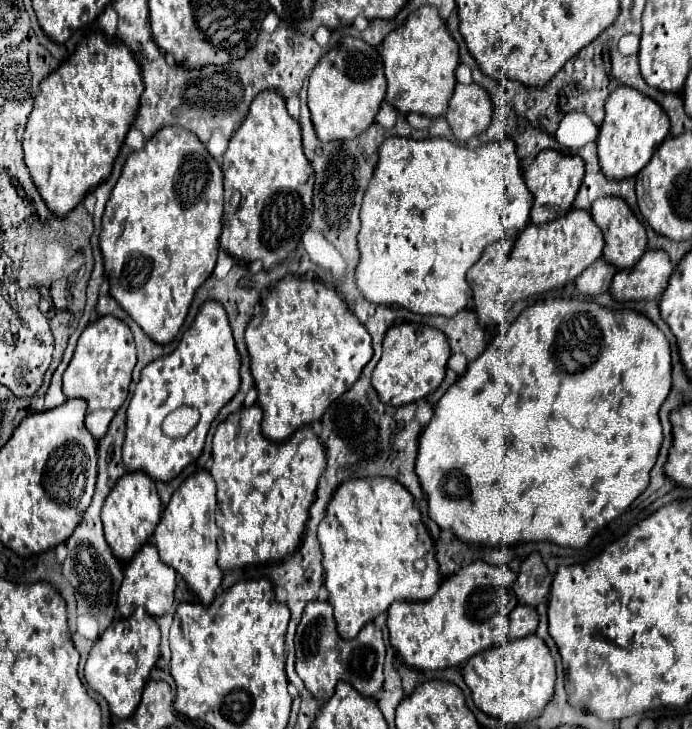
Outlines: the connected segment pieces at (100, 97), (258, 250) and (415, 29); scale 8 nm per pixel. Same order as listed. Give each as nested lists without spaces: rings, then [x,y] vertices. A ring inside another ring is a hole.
[[[96,35],[88,43],[82,43],[74,59],[66,61],[58,71],[50,73],[40,83],[40,93],[34,99],[34,109],[24,129],[24,159],[38,193],[46,201],[48,209],[52,209],[58,217],[68,215],[72,207],[76,207],[110,175],[112,163],[136,117],[142,89],[140,65],[136,63],[132,51],[116,35],[108,39],[104,35]]]
[[[268,89],[262,91],[250,105],[250,111],[238,131],[232,135],[228,151],[224,153],[224,215],[222,215],[222,233],[220,233],[220,247],[228,251],[234,259],[262,261],[264,269],[284,261],[288,255],[294,253],[296,245],[304,229],[310,227],[312,215],[312,185],[314,185],[314,171],[304,157],[302,151],[302,129],[296,119],[292,119],[286,111],[286,103],[282,95]],[[232,191],[240,191],[242,201],[238,207],[230,207]]]
[[[426,5],[426,7],[420,7],[418,11],[410,13],[408,19],[404,21],[404,25],[400,25],[398,29],[394,29],[392,33],[386,35],[386,39],[381,45],[381,57],[384,59],[384,71],[386,71],[386,79],[388,79],[386,101],[394,109],[398,109],[402,113],[420,113],[420,115],[428,115],[428,117],[440,117],[446,113],[448,101],[456,87],[454,71],[460,61],[458,61],[458,45],[450,37],[446,23],[438,15],[438,9]]]

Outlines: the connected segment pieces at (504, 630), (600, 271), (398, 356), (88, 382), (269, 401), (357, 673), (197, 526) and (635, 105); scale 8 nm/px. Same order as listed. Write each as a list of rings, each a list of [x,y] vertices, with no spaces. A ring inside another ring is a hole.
[[[474,561],[454,573],[452,577],[442,579],[436,595],[428,601],[396,601],[388,609],[388,631],[392,647],[402,655],[404,663],[416,669],[448,669],[464,663],[468,657],[508,641],[508,621],[510,613],[516,607],[516,595],[512,585],[516,573],[507,565],[488,565],[484,561]]]
[[[596,259],[590,267],[586,267],[578,279],[576,279],[576,289],[582,295],[600,295],[610,289],[612,277],[616,275],[616,267],[610,265],[604,259]]]
[[[414,323],[390,327],[382,347],[382,357],[372,375],[372,387],[376,389],[380,401],[394,407],[416,403],[418,399],[436,391],[444,379],[446,363],[452,355],[448,349],[448,341],[444,341],[444,333]]]
[[[104,315],[82,331],[72,361],[64,371],[62,391],[68,399],[76,399],[76,397],[86,399],[88,403],[86,429],[94,435],[94,439],[100,439],[106,433],[114,413],[126,401],[134,365],[136,365],[136,345],[132,331],[124,321],[112,315]]]
[[[286,275],[270,289],[262,301],[262,311],[250,319],[244,339],[250,355],[250,371],[258,389],[258,405],[264,409],[264,437],[276,443],[286,441],[300,425],[318,421],[326,407],[354,385],[364,365],[372,359],[372,339],[344,297],[318,279],[310,281],[296,275]]]
[[[310,601],[302,613],[302,621],[296,631],[296,673],[304,681],[306,689],[316,697],[326,701],[332,697],[338,681],[348,681],[360,695],[376,697],[384,685],[384,639],[382,631],[370,621],[366,623],[354,639],[342,639],[336,631],[336,621],[332,615],[332,605],[328,601]]]
[[[198,471],[174,491],[154,533],[160,561],[174,567],[176,573],[182,575],[182,579],[200,597],[204,605],[212,603],[214,593],[222,581],[222,571],[216,563],[218,531],[214,529],[216,525],[214,511],[216,511],[216,485],[208,471]]]
[[[616,87],[606,99],[606,117],[600,125],[598,161],[600,169],[608,179],[628,179],[638,175],[644,165],[652,159],[652,153],[670,135],[670,121],[664,109],[632,87]]]

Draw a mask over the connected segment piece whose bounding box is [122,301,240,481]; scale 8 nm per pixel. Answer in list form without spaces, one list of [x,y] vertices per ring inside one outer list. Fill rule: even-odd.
[[[206,301],[200,307],[192,327],[182,335],[176,351],[152,361],[146,369],[142,369],[140,381],[126,411],[126,439],[122,447],[124,467],[128,471],[144,471],[154,481],[174,479],[186,465],[198,459],[210,423],[236,395],[238,387],[240,357],[234,345],[228,315],[218,301]],[[180,407],[196,409],[200,413],[200,421],[184,439],[166,437],[162,433],[162,421]]]

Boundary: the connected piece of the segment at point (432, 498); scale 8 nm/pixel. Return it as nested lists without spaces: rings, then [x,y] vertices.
[[[544,299],[534,302],[516,317],[504,334],[498,333],[488,343],[488,349],[468,365],[466,373],[460,375],[454,385],[450,385],[450,389],[434,407],[430,423],[420,435],[414,471],[428,495],[432,521],[436,521],[440,529],[452,531],[460,541],[480,546],[547,541],[562,547],[584,547],[602,525],[622,515],[650,483],[650,471],[662,445],[658,409],[672,389],[670,373],[670,345],[662,331],[642,313],[630,309],[614,311],[586,299]]]

